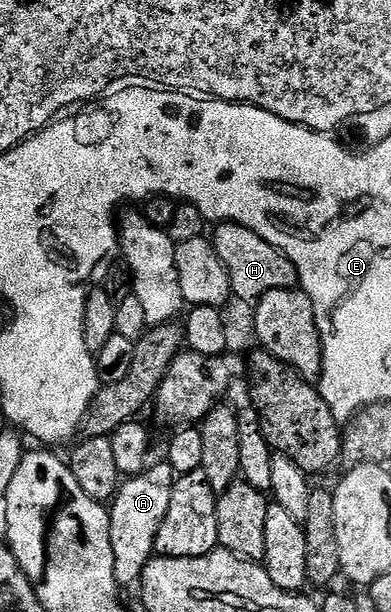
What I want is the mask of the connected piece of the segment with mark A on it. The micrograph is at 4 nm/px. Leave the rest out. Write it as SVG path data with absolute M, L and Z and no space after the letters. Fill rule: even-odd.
M154 461L139 475L129 476L114 494L108 510L114 572L119 588L126 589L133 583L135 586L141 580L150 560L155 558L156 533L160 533L160 525L164 525L164 516L168 514L168 504L172 501L175 478L170 463Z

